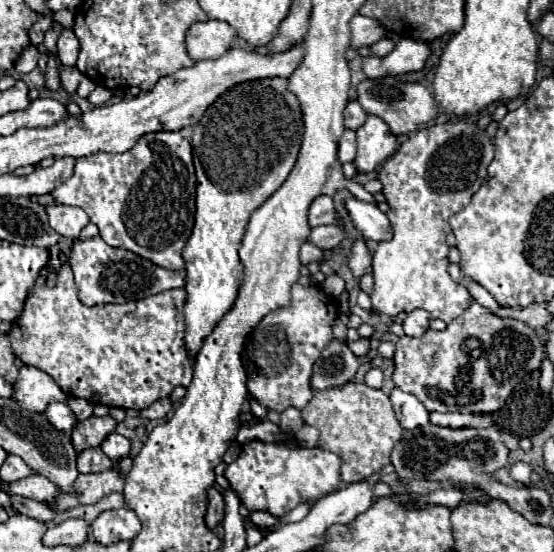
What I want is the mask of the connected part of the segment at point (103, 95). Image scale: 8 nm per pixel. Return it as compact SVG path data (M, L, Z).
M96 86L96 90L88 96L88 100L90 100L94 106L102 106L102 104L106 104L110 98L112 98L112 92L110 92L108 88L104 88L104 86Z

